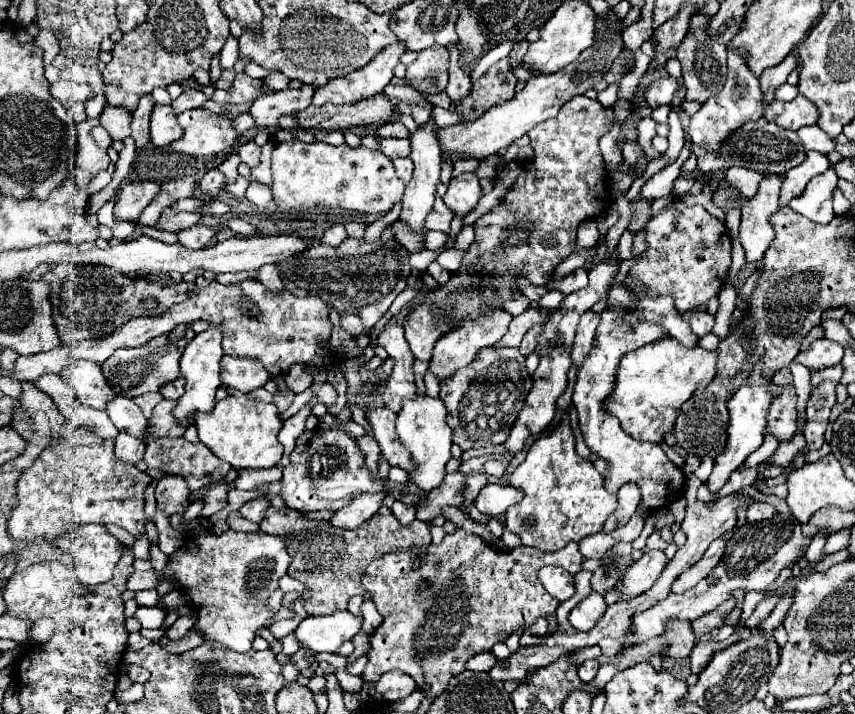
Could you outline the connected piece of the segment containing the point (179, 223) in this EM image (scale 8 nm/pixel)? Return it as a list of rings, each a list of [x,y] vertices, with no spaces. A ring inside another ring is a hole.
[[[165,209],[159,223],[157,223],[157,229],[161,231],[181,231],[185,227],[191,227],[191,225],[197,225],[201,219],[201,213],[181,213],[181,211],[175,211],[175,209]]]

